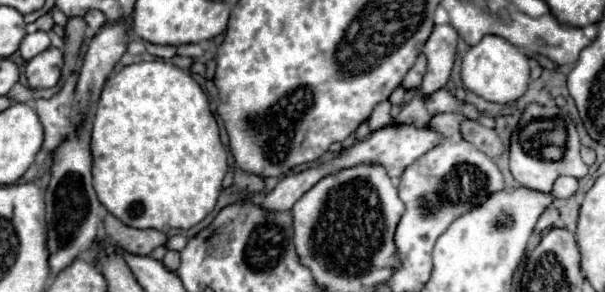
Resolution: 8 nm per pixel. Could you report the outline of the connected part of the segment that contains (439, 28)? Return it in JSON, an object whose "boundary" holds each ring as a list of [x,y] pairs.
{"boundary":[[[436,25],[432,35],[428,37],[422,51],[428,59],[428,73],[420,85],[426,95],[446,85],[456,57],[456,41],[456,31],[450,25]]]}

